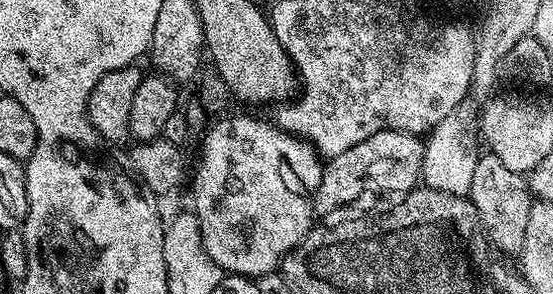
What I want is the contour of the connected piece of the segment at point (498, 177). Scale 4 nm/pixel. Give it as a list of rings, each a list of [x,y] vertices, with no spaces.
[[[489,153],[479,154],[476,173],[472,173],[472,185],[468,192],[476,213],[480,213],[485,234],[495,248],[497,246],[507,256],[517,256],[524,245],[524,233],[528,233],[528,213],[532,196],[527,176],[520,171],[508,169],[500,157]]]

